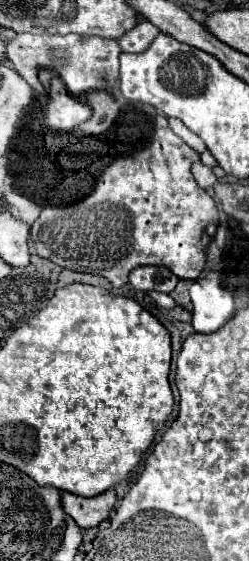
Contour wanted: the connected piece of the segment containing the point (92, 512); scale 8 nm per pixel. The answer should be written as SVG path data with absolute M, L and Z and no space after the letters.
M109 489L105 493L101 493L99 497L79 497L79 495L71 495L71 493L61 493L61 505L63 511L81 527L81 529L89 529L89 527L97 527L101 521L105 521L113 509L113 505L117 503L115 491Z

